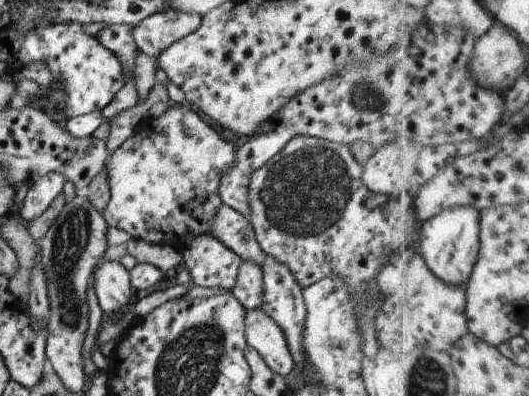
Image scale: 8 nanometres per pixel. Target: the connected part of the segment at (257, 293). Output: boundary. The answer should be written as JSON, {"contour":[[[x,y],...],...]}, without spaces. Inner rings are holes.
{"contour":[[[243,259],[239,265],[237,283],[232,291],[235,299],[246,310],[259,308],[263,301],[262,267],[249,259]]]}

